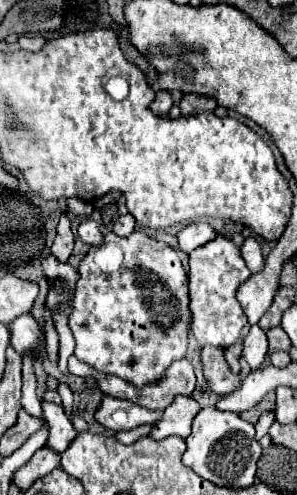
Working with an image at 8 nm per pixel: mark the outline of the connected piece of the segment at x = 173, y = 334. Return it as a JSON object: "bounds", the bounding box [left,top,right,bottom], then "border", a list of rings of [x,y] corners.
{"bounds":[68,229,190,387],"border":[[[136,229],[128,237],[108,233],[102,245],[90,247],[78,271],[80,279],[76,285],[68,325],[76,339],[74,355],[80,361],[104,373],[114,373],[134,383],[136,387],[142,387],[156,381],[174,361],[186,355],[190,297],[186,285],[186,271],[170,245],[148,237],[142,229]]]}

